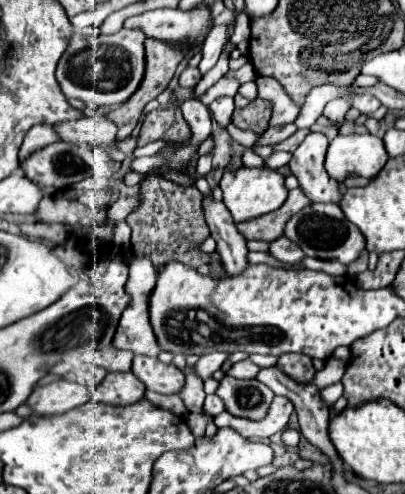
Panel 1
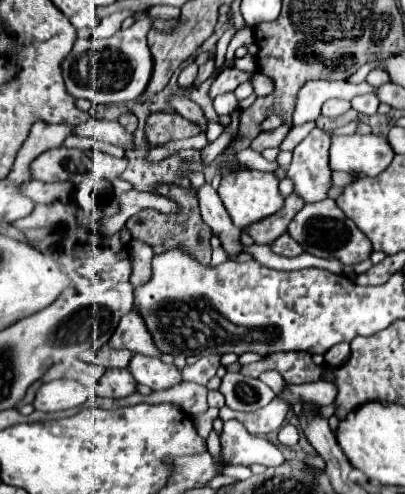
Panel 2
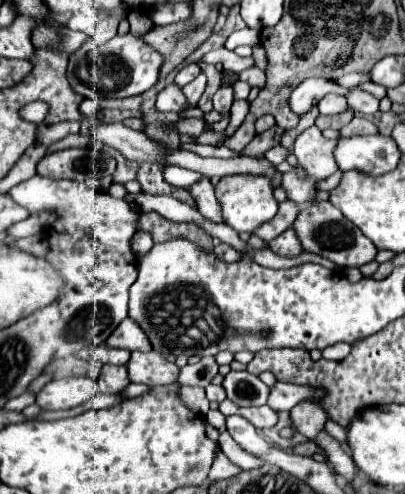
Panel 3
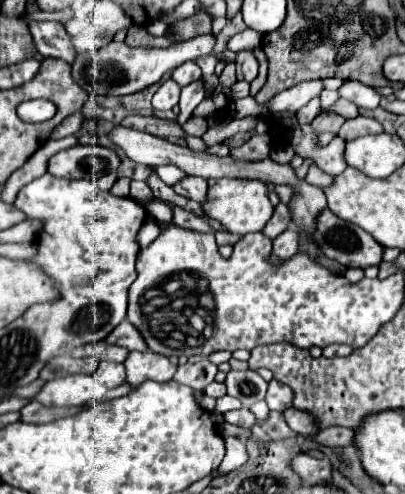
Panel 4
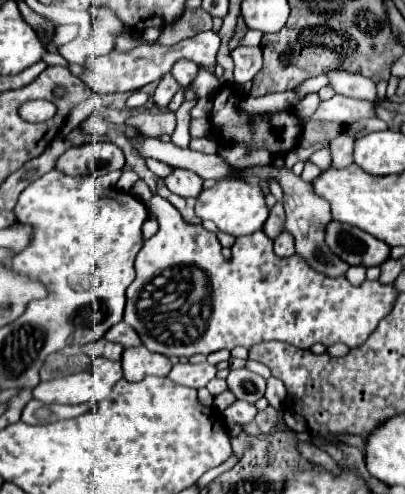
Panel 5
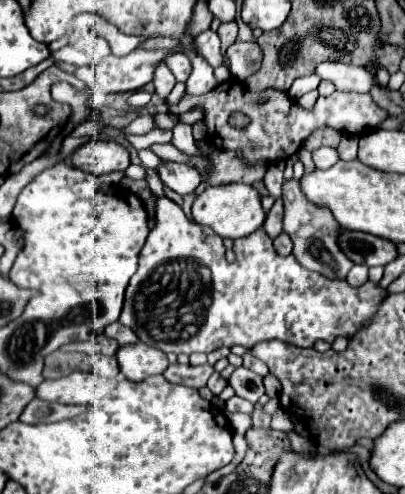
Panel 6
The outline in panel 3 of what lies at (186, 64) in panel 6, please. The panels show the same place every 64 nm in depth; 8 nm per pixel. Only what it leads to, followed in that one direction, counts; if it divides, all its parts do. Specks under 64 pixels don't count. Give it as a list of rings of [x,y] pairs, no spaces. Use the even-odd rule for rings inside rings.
[[[188,64],[176,74],[176,84],[182,88],[182,86],[186,86],[186,84],[193,81],[200,72],[201,68],[198,64]]]

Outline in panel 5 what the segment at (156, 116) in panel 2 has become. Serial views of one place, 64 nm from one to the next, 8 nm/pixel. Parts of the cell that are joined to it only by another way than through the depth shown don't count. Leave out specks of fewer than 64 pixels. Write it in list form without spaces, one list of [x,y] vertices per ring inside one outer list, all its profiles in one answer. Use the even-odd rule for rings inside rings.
[[[208,117],[192,119],[190,121],[190,134],[192,137],[203,138],[208,132],[208,126],[211,126]]]

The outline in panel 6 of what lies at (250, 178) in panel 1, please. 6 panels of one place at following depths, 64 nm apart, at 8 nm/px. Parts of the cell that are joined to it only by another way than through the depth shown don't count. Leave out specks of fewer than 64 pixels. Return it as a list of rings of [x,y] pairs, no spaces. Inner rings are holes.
[[[238,182],[238,184],[220,184],[206,188],[202,194],[196,196],[192,216],[198,224],[210,226],[218,236],[236,240],[242,236],[250,236],[254,230],[258,230],[264,224],[266,212],[262,210],[258,190],[254,186]]]

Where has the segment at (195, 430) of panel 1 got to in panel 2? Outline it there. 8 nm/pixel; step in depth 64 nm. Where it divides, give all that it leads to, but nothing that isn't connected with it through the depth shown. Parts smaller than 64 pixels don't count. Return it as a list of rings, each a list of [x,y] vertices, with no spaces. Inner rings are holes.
[[[216,407],[208,408],[204,414],[196,414],[192,416],[192,422],[196,424],[196,432],[200,432],[204,438],[210,434],[212,430],[212,422],[214,418],[218,418],[219,409]]]

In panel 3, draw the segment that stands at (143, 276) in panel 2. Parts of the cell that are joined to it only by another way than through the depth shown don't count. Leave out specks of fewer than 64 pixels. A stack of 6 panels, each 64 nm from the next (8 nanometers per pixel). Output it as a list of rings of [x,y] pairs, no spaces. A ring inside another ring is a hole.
[[[138,232],[136,236],[132,236],[132,250],[136,252],[136,258],[138,262],[144,258],[144,254],[148,254],[148,248],[152,248],[152,236],[150,234],[144,234],[144,232]]]

